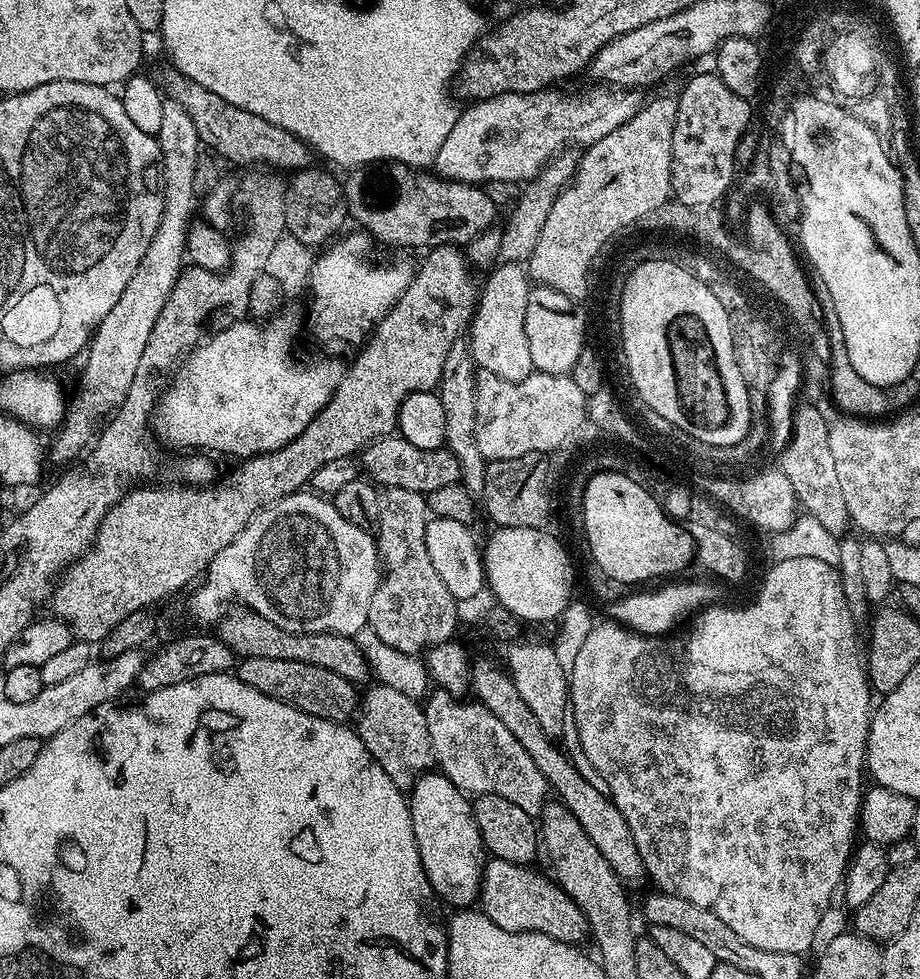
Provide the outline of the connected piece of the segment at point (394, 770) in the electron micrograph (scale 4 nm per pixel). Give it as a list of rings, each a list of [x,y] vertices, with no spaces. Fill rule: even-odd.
[[[377,683],[375,687],[370,689],[365,696],[363,693],[362,703],[358,708],[358,717],[360,716],[358,731],[360,737],[368,753],[378,762],[378,766],[382,766],[382,770],[386,770],[390,782],[394,782],[402,790],[411,789],[416,782],[416,777],[421,775],[434,760],[430,734],[422,723],[421,705],[415,700],[406,698],[406,694],[398,694],[398,690],[390,690],[390,686],[385,684]]]

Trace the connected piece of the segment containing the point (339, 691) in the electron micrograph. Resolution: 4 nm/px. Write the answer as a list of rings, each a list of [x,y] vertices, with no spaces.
[[[245,656],[235,665],[234,672],[242,682],[246,682],[246,686],[254,686],[254,690],[262,694],[278,698],[282,702],[294,705],[295,708],[302,709],[306,714],[323,720],[347,721],[349,719],[347,716],[351,712],[353,715],[358,708],[358,692],[356,696],[357,689],[352,681],[306,662],[286,658]]]

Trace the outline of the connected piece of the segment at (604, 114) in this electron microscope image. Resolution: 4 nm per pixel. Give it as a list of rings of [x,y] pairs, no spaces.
[[[545,90],[542,92],[507,92],[501,96],[495,96],[489,100],[477,100],[463,113],[462,111],[457,115],[454,126],[450,130],[450,134],[446,134],[446,142],[442,142],[442,150],[438,150],[434,161],[434,168],[439,175],[443,176],[445,180],[458,180],[466,184],[474,184],[480,186],[485,181],[501,179],[503,182],[514,182],[520,184],[527,182],[540,172],[540,169],[552,159],[556,153],[565,146],[572,146],[568,144],[580,144],[579,147],[585,148],[592,145],[594,142],[601,141],[606,138],[607,134],[616,130],[620,124],[628,120],[632,116],[634,108],[633,105],[618,104],[617,100],[612,98],[610,100],[599,100],[598,97],[592,96],[589,99],[584,96],[567,96],[564,92],[556,92],[560,90]]]

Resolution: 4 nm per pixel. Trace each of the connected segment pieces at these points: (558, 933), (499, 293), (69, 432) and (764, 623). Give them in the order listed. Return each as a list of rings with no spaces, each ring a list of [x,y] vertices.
[[[489,859],[484,866],[484,881],[480,883],[479,903],[482,905],[484,915],[489,916],[502,930],[507,932],[537,932],[546,934],[563,944],[579,945],[583,936],[589,935],[588,920],[583,910],[564,893],[563,888],[555,879],[535,872],[535,867],[511,864],[505,860]]]
[[[497,263],[488,281],[479,289],[476,312],[472,315],[472,356],[488,371],[489,377],[509,380],[511,384],[522,382],[534,369],[530,362],[530,346],[526,346],[524,315],[530,299],[530,278],[523,263]]]
[[[175,102],[165,103],[162,110],[162,124],[158,133],[158,172],[159,175],[160,172],[164,175],[164,188],[162,184],[164,206],[161,210],[160,221],[154,230],[154,236],[150,238],[150,242],[142,254],[142,260],[138,262],[134,274],[126,282],[126,288],[122,290],[118,302],[114,302],[114,310],[110,310],[110,314],[106,314],[106,318],[102,318],[102,322],[92,334],[92,339],[86,349],[88,361],[84,364],[84,377],[80,380],[80,384],[84,389],[77,394],[76,401],[73,404],[71,401],[67,405],[66,419],[59,431],[55,433],[57,436],[52,448],[50,444],[51,459],[53,456],[56,460],[72,460],[84,447],[87,449],[93,439],[91,420],[99,412],[109,411],[108,413],[111,413],[119,408],[130,390],[130,382],[134,382],[138,362],[142,358],[142,350],[146,350],[146,342],[150,342],[150,330],[154,330],[154,322],[158,322],[158,314],[162,314],[162,306],[166,306],[166,298],[172,293],[172,289],[177,287],[182,276],[180,263],[184,264],[186,260],[185,235],[192,220],[190,219],[192,216],[192,200],[194,201],[195,195],[193,170],[196,169],[196,161],[201,155],[200,151],[202,151],[200,135],[196,132],[194,122],[190,122],[190,118],[182,110],[180,104]]]
[[[790,558],[790,559],[789,559],[789,560],[778,560],[778,561],[775,561],[775,563],[773,563],[773,564],[772,564],[772,565],[771,565],[771,566],[772,566],[772,567],[773,567],[773,568],[772,568],[772,569],[770,569],[770,570],[769,570],[769,572],[768,572],[768,577],[766,577],[766,578],[765,578],[765,580],[764,580],[764,585],[762,585],[762,586],[761,586],[761,588],[760,588],[760,597],[758,597],[758,598],[757,598],[757,600],[756,600],[756,601],[754,601],[754,602],[753,602],[753,604],[752,604],[752,605],[750,605],[750,606],[749,606],[749,608],[712,608],[712,607],[713,607],[713,606],[708,606],[708,607],[705,607],[705,608],[704,608],[704,609],[703,609],[703,610],[700,610],[700,611],[697,611],[697,612],[696,612],[696,613],[695,613],[695,616],[694,616],[694,619],[696,619],[696,621],[694,621],[694,622],[693,622],[693,624],[692,624],[692,629],[690,629],[690,630],[689,630],[689,632],[684,632],[684,633],[682,633],[682,634],[681,634],[681,636],[676,636],[676,635],[677,635],[677,634],[661,634],[661,635],[658,635],[658,636],[645,636],[645,635],[643,635],[643,634],[641,634],[641,633],[639,633],[639,632],[634,632],[634,631],[632,631],[632,629],[631,629],[631,628],[626,628],[626,627],[624,627],[624,625],[623,625],[623,624],[621,624],[621,623],[619,623],[619,622],[617,622],[617,621],[615,621],[615,620],[613,620],[613,619],[611,619],[611,618],[605,618],[605,620],[604,620],[604,621],[602,621],[602,622],[601,622],[601,624],[600,624],[600,621],[599,621],[599,622],[596,622],[596,623],[593,623],[593,626],[592,626],[592,629],[591,629],[591,630],[590,630],[590,634],[588,634],[588,635],[587,635],[587,637],[586,637],[586,642],[584,642],[584,643],[583,643],[583,645],[582,645],[582,646],[581,646],[581,647],[580,647],[580,649],[579,649],[579,651],[578,651],[578,658],[576,658],[576,659],[575,659],[575,661],[574,661],[574,666],[573,666],[573,668],[572,668],[572,671],[571,671],[571,672],[569,672],[569,673],[567,673],[567,677],[568,677],[568,702],[569,702],[569,705],[570,705],[570,720],[571,720],[571,723],[572,723],[572,724],[573,724],[573,725],[574,725],[574,724],[575,724],[575,723],[576,723],[576,736],[577,736],[577,738],[578,738],[578,739],[580,739],[580,748],[581,748],[581,750],[582,750],[582,751],[584,751],[584,756],[585,756],[585,758],[586,758],[586,759],[588,759],[588,764],[589,764],[589,766],[590,766],[590,767],[592,767],[592,768],[593,768],[593,770],[594,770],[594,771],[596,771],[596,772],[597,772],[597,774],[598,774],[598,775],[600,775],[600,776],[601,776],[601,778],[602,778],[602,779],[604,779],[604,784],[605,784],[605,785],[604,785],[604,784],[603,784],[603,787],[604,787],[604,788],[605,788],[605,789],[606,789],[606,792],[607,792],[607,795],[608,795],[608,796],[609,796],[609,797],[610,797],[610,799],[612,799],[612,801],[613,801],[613,802],[615,802],[615,803],[616,803],[616,805],[617,805],[617,806],[618,806],[618,810],[619,810],[619,811],[620,811],[620,813],[621,813],[621,814],[622,814],[622,816],[623,816],[623,817],[624,817],[624,818],[625,818],[625,820],[626,820],[626,822],[627,822],[627,823],[628,823],[628,824],[629,824],[629,828],[630,828],[630,830],[631,830],[631,831],[632,831],[632,834],[633,834],[633,840],[634,840],[634,842],[635,842],[635,843],[636,843],[636,846],[637,846],[637,850],[638,850],[638,852],[639,852],[639,855],[640,855],[640,859],[641,859],[641,860],[642,860],[642,861],[643,861],[643,867],[644,867],[644,868],[645,868],[645,869],[647,869],[647,871],[648,871],[648,872],[649,872],[649,870],[650,870],[650,871],[652,871],[652,876],[653,876],[653,878],[654,878],[654,879],[656,879],[656,880],[661,880],[661,882],[662,882],[662,883],[664,883],[664,884],[673,884],[673,886],[674,886],[674,887],[676,887],[676,888],[673,888],[673,889],[675,889],[675,891],[676,891],[676,892],[677,892],[677,893],[678,893],[678,895],[679,895],[679,896],[681,896],[681,897],[682,897],[682,898],[686,898],[686,899],[687,899],[687,900],[689,900],[689,901],[690,901],[690,902],[694,902],[694,906],[698,906],[698,907],[699,907],[699,908],[705,908],[705,909],[706,909],[706,910],[710,910],[710,911],[711,911],[711,912],[713,912],[713,913],[714,913],[714,914],[718,914],[718,918],[722,918],[722,922],[726,922],[726,926],[730,926],[730,930],[734,930],[734,934],[738,934],[738,938],[742,938],[742,942],[746,942],[746,943],[747,943],[747,944],[749,944],[749,945],[750,945],[750,946],[754,946],[754,947],[755,947],[755,948],[757,948],[757,949],[758,949],[758,950],[782,950],[782,954],[794,954],[794,955],[795,955],[795,956],[797,956],[797,957],[799,957],[799,956],[800,956],[800,955],[801,955],[801,954],[803,954],[803,952],[804,952],[804,951],[806,951],[806,950],[807,950],[807,951],[809,951],[809,949],[811,949],[811,948],[812,948],[812,943],[813,943],[813,942],[814,942],[814,934],[815,934],[815,933],[816,933],[816,931],[817,931],[817,930],[818,930],[818,922],[822,922],[822,914],[823,914],[823,913],[824,913],[824,911],[825,911],[825,910],[826,910],[826,909],[828,909],[828,908],[829,908],[829,907],[830,907],[830,905],[831,905],[831,904],[832,904],[832,903],[833,903],[833,900],[832,900],[832,895],[834,895],[834,894],[835,894],[835,892],[838,892],[838,889],[839,889],[839,888],[840,888],[840,887],[841,887],[841,884],[842,884],[842,881],[843,881],[843,879],[844,879],[844,877],[845,877],[845,875],[846,875],[846,873],[847,873],[847,870],[848,870],[848,866],[849,866],[849,863],[850,863],[850,861],[851,861],[851,859],[852,859],[852,854],[853,854],[853,851],[854,851],[854,843],[853,843],[853,844],[852,844],[852,839],[854,839],[854,838],[855,838],[855,836],[858,836],[858,817],[859,817],[859,815],[860,815],[860,806],[861,806],[861,803],[862,803],[862,787],[861,787],[861,788],[860,788],[860,771],[861,771],[861,772],[862,772],[862,773],[863,773],[863,772],[864,772],[864,771],[865,771],[865,768],[866,768],[866,753],[867,753],[867,751],[868,751],[868,726],[869,726],[869,723],[870,723],[870,707],[869,707],[869,708],[868,708],[868,696],[869,696],[869,697],[870,697],[870,685],[869,685],[869,682],[868,682],[868,678],[867,678],[867,675],[866,675],[866,668],[865,668],[865,665],[864,665],[864,664],[863,664],[863,663],[862,663],[862,652],[859,652],[859,650],[858,650],[858,649],[856,649],[856,632],[855,632],[855,630],[854,630],[854,628],[853,628],[853,626],[852,626],[852,617],[854,617],[854,614],[853,614],[853,611],[852,611],[852,610],[850,610],[850,608],[849,608],[849,606],[848,606],[848,602],[847,602],[847,600],[846,600],[846,599],[845,599],[845,598],[844,598],[844,596],[843,596],[843,586],[842,586],[842,585],[841,585],[841,584],[840,584],[840,573],[839,573],[839,571],[837,571],[837,569],[836,569],[836,568],[835,568],[835,567],[833,567],[833,565],[830,565],[830,564],[827,564],[827,563],[826,563],[826,562],[818,562],[818,558]]]

